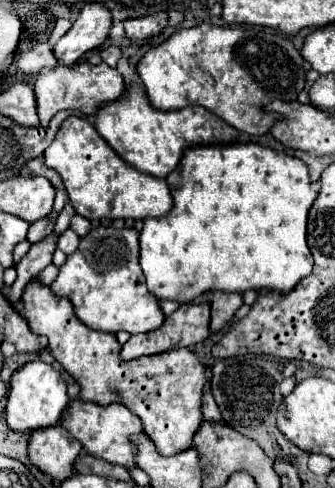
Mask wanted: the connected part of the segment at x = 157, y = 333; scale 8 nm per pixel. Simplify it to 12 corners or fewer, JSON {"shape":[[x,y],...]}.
{"shape":[[182,304],[164,324],[134,334],[120,356],[134,360],[210,336],[210,306]]}

